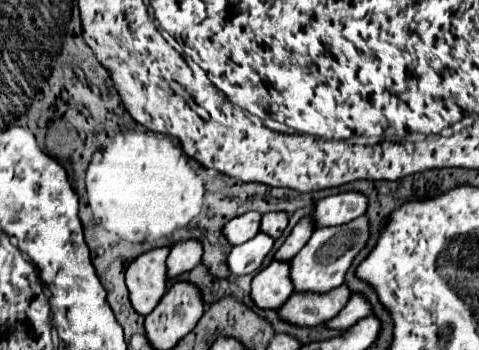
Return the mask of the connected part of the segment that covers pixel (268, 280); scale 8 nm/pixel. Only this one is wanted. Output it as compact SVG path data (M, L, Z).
M272 260L252 280L252 300L260 308L280 308L294 292L290 280L290 262Z

